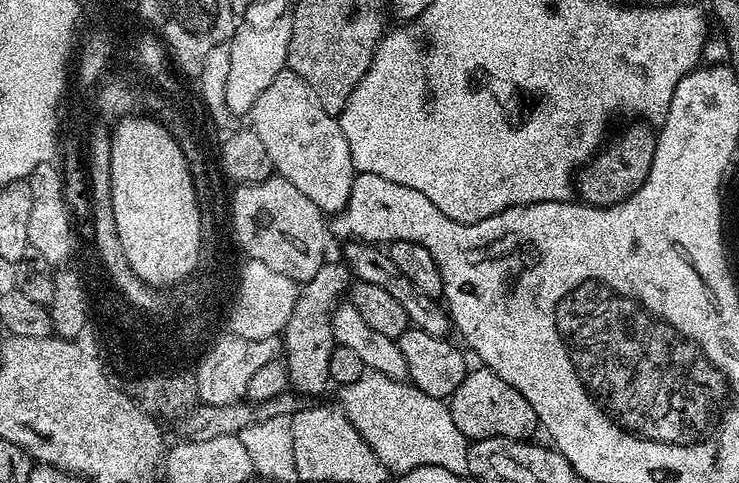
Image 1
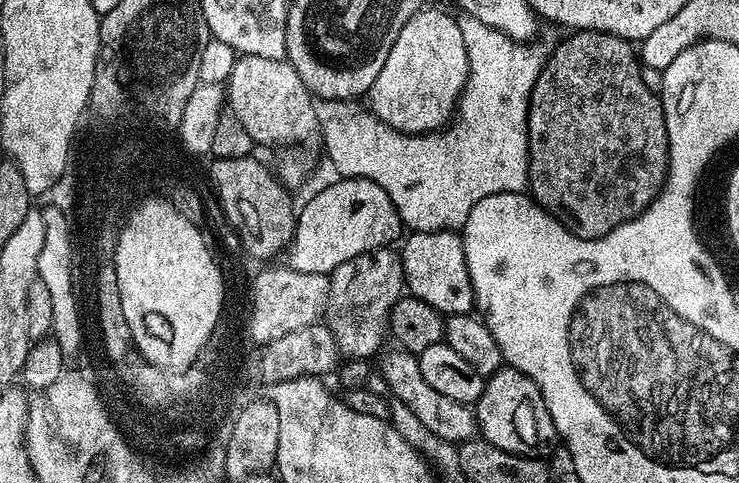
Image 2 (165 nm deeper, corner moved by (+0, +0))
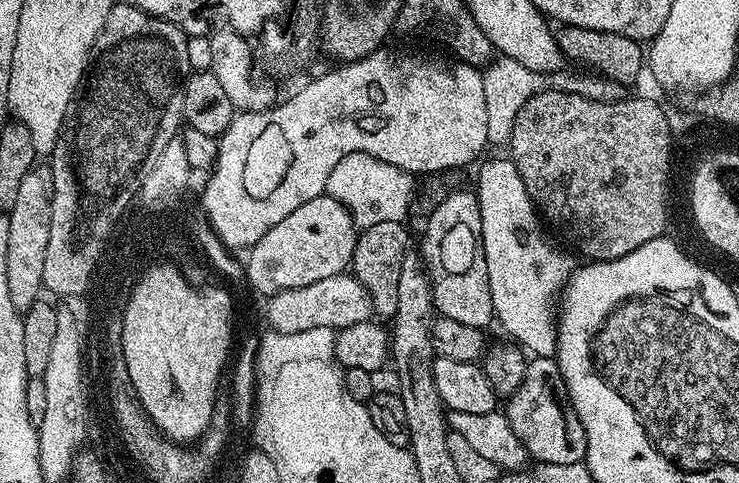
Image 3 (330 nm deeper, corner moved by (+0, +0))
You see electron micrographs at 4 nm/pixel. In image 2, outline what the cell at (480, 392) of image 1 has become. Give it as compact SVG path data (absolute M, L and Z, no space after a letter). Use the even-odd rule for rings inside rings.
M501 366L484 382L482 394L474 405L479 435L496 448L513 452L515 456L543 457L551 440L557 439L556 427L546 410L546 402L538 386L517 368Z

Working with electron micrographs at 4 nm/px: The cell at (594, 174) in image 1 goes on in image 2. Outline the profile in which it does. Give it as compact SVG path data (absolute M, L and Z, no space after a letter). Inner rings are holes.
M577 29L564 39L545 61L543 70L535 80L531 100L528 103L528 190L536 203L543 206L556 220L561 221L574 235L587 240L602 237L624 221L632 220L652 204L664 187L668 172L669 136L666 134L665 111L662 110L659 93L649 90L639 72L639 57L633 43L609 32Z

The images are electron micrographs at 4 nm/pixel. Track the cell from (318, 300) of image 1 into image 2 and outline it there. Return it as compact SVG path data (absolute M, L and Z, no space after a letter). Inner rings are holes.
M392 246L358 254L358 258L350 258L350 262L342 262L333 270L328 276L328 300L322 320L334 336L339 355L349 361L375 357L385 347L384 335L390 332L388 313L405 292L400 253Z

